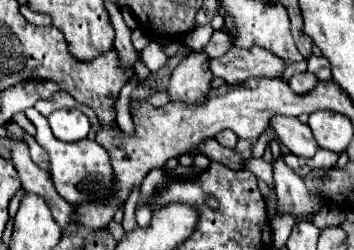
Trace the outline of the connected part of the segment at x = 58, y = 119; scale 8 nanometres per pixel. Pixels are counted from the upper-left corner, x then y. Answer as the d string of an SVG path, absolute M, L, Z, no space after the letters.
M58 109L48 117L52 133L60 141L80 141L90 131L90 121L80 109Z

